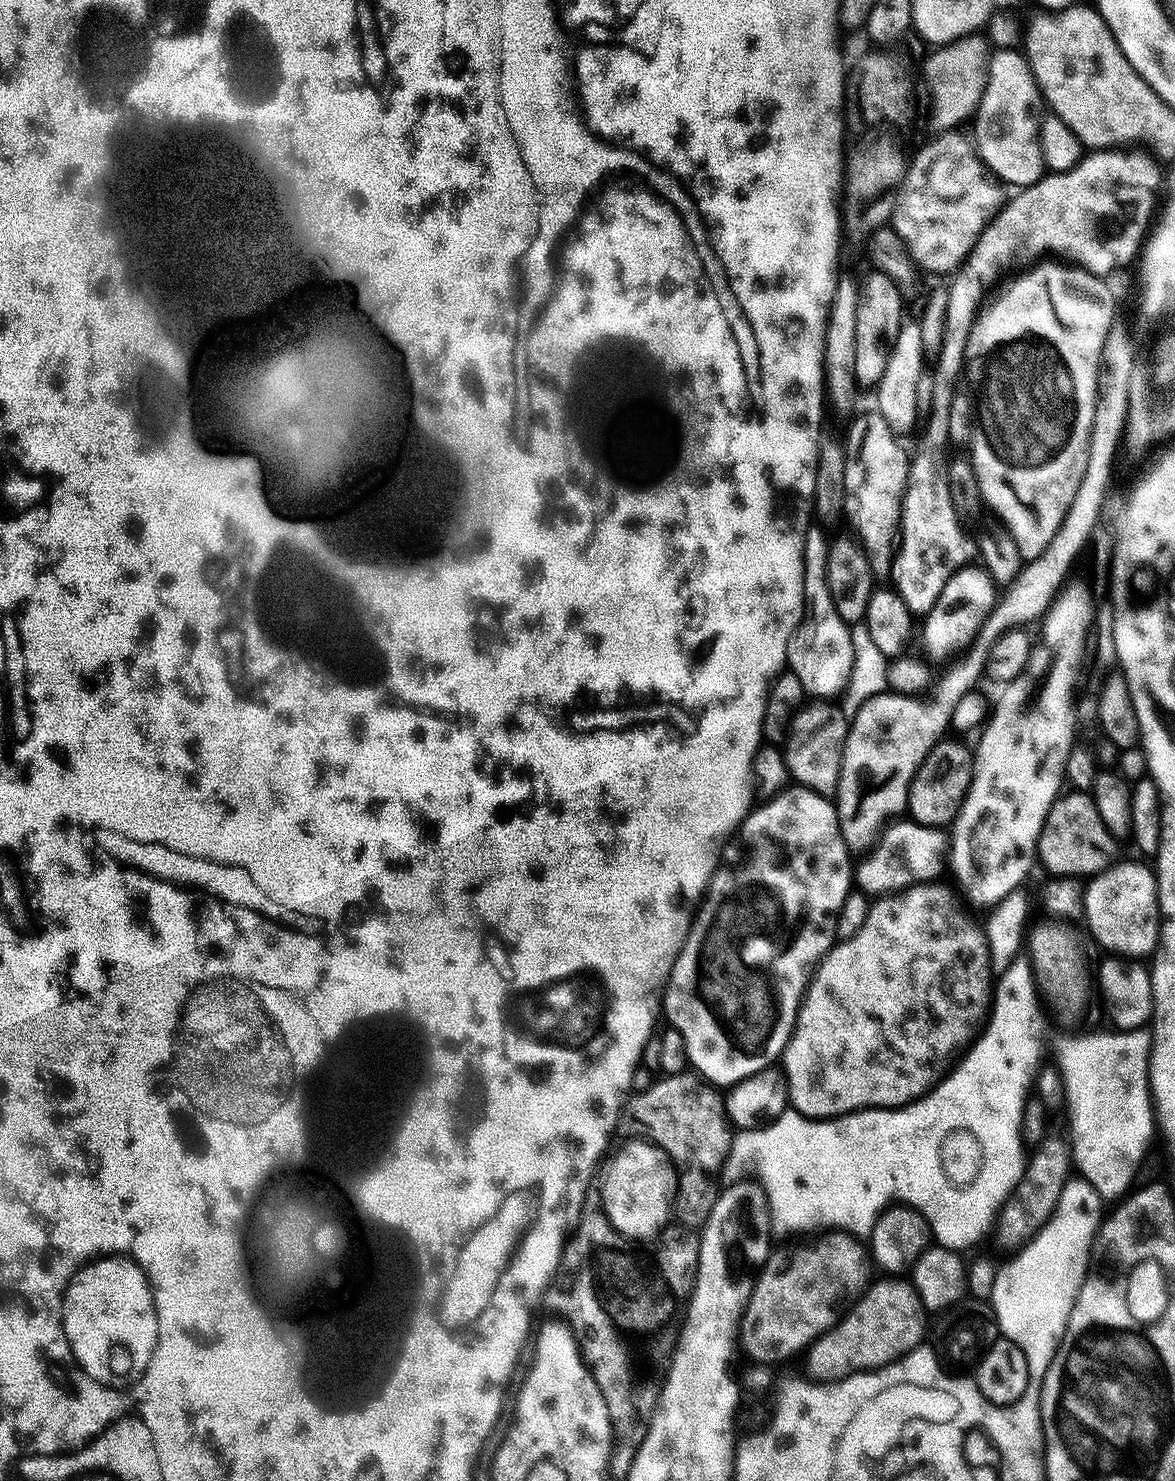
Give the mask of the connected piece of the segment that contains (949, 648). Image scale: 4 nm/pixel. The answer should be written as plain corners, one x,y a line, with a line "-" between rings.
965,566
942,586
938,602
923,617
924,644
932,656
948,656
968,648
998,601
998,585
983,567

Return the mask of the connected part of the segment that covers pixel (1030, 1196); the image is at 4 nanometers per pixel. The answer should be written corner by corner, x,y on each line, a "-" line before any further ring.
1045,1135
1044,1139
1031,1149
1024,1165
1024,1175
1014,1189
1013,1206
1005,1206
1000,1209
998,1219
994,1225
994,1236
1004,1248
1019,1250
1039,1232
1056,1208
1058,1198
1066,1186
1066,1182
1073,1175
1074,1165
1072,1162
1072,1145
1067,1139
1060,1136

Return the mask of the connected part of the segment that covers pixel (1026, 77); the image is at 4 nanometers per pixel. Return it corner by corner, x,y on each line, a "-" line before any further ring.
993,51
988,57
988,81
984,87
980,105
976,108
974,123
971,125
971,127
973,126
971,135
974,137
976,153
984,161
989,172
1003,181
1005,185
1013,184
1013,189
1016,190
1029,188
1031,184
1037,184
1046,175
1043,150
1040,145
1042,120
1040,116
1036,117
1036,107
1041,107
1041,104
1040,88
1028,65
1028,57
1024,55
1023,51

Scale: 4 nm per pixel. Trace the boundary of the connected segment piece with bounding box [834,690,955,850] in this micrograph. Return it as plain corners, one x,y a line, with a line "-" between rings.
885,690
879,696
870,698
856,715
851,717
848,726
848,737
844,743
840,781
836,787
834,803
840,819
842,838
849,850
864,848
868,850
875,845
882,829
908,806
908,791
912,785
914,774
919,770
921,762
930,754
930,750
949,731
955,708
952,700
939,700
932,696
928,700
915,695
897,695

